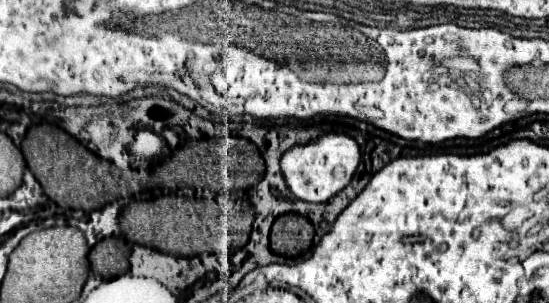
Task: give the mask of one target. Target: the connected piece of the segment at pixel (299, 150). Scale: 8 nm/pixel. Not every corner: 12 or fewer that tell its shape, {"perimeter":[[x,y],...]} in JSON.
{"perimeter":[[330,132],[280,166],[296,198],[320,204],[348,186],[356,140]]}

